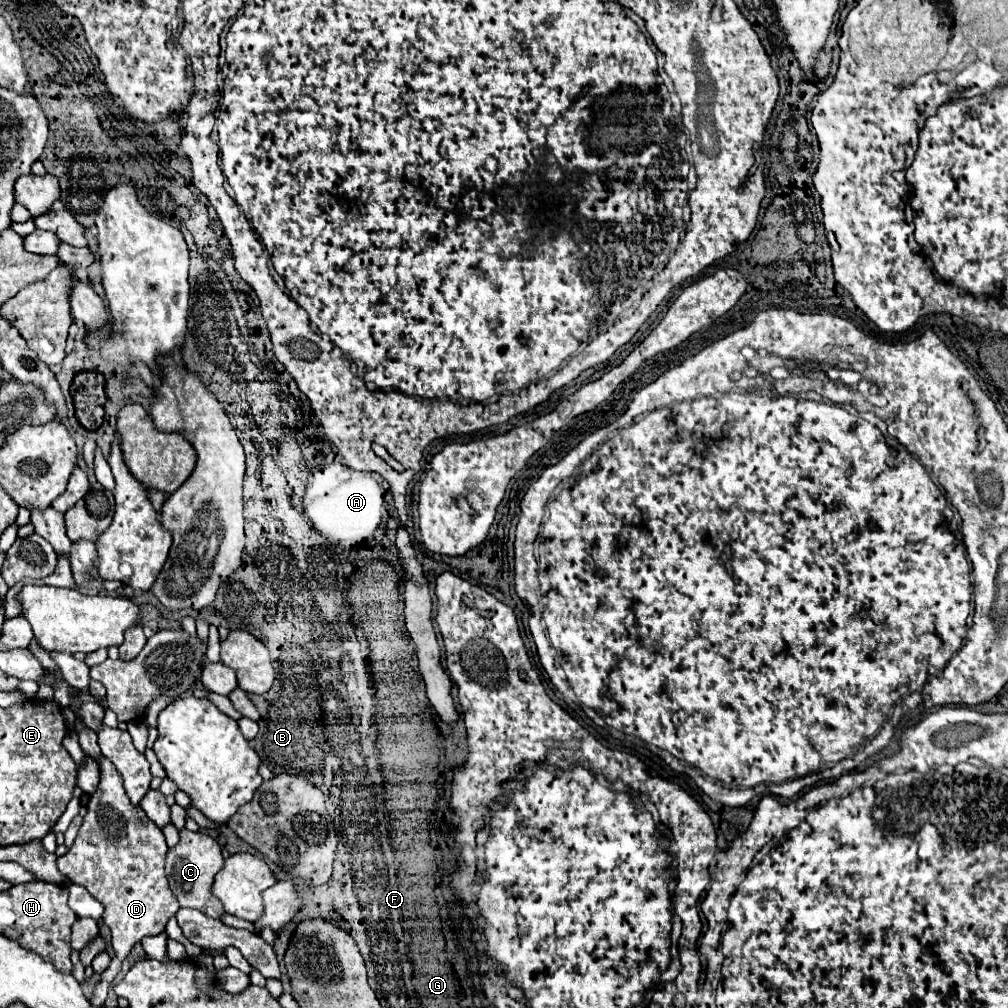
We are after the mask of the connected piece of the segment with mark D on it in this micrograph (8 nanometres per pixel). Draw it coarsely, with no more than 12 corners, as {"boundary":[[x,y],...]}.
{"boundary":[[113,762],[63,876],[105,906],[115,958],[163,932],[179,904],[163,872],[167,842],[131,804]]}

